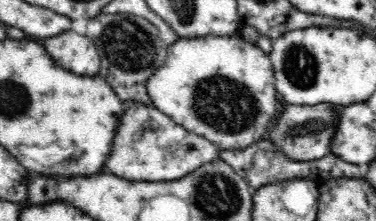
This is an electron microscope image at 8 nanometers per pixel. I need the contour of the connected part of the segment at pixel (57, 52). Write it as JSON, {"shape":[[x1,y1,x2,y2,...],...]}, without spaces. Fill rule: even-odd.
{"shape":[[67,30,43,42,47,55,59,66,81,76,93,76,100,72,100,57,94,42,86,35]]}

